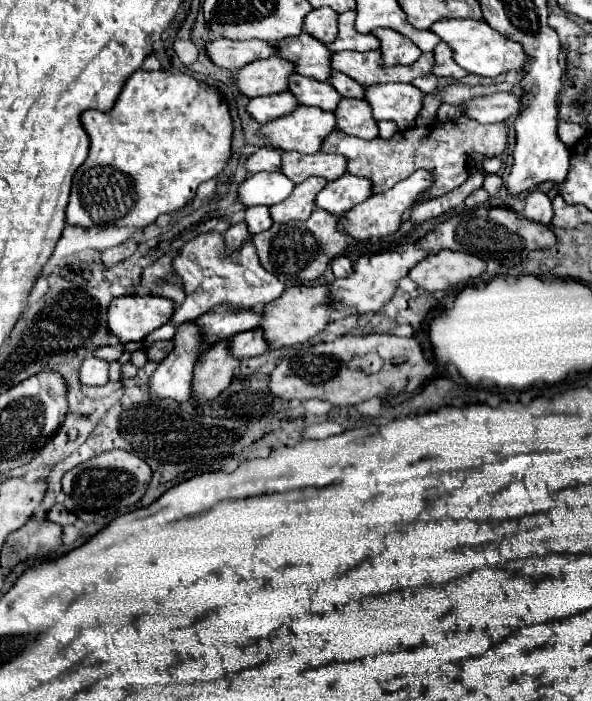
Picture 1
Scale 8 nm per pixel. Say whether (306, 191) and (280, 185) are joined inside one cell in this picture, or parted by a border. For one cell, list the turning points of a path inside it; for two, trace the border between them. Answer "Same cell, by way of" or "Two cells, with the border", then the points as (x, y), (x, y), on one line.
Two cells, with the border (270, 207), (289, 199), (296, 185)

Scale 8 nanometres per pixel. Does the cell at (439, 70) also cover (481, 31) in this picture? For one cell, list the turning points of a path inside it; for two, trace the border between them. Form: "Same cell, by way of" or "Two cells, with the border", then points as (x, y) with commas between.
Two cells, with the border (442, 41), (451, 45), (451, 48), (454, 52), (454, 59), (457, 61), (457, 64), (460, 64), (468, 73)

